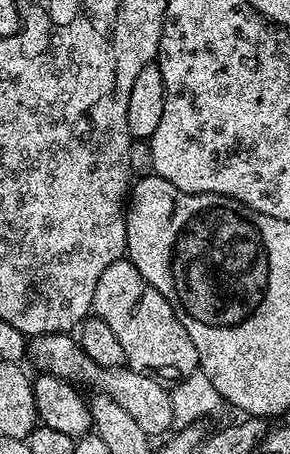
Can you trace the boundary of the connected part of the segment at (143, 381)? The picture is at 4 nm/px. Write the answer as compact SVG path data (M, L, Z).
M71 334L31 336L27 358L32 359L37 372L66 379L69 383L83 385L85 388L93 387L93 392L114 397L114 401L118 401L118 405L122 405L122 409L126 409L126 413L130 413L130 418L150 437L160 434L163 436L173 430L174 409L170 409L172 393L161 380L138 373L127 365L99 367L97 363L90 361L90 357L86 357L79 342Z

